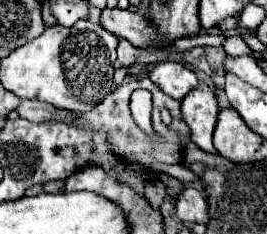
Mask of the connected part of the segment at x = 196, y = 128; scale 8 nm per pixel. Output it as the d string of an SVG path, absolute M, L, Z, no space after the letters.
M199 82L199 86L181 100L181 114L187 126L191 128L191 140L203 152L209 154L217 154L213 146L213 128L217 124L217 112L219 108L215 94L205 82Z

